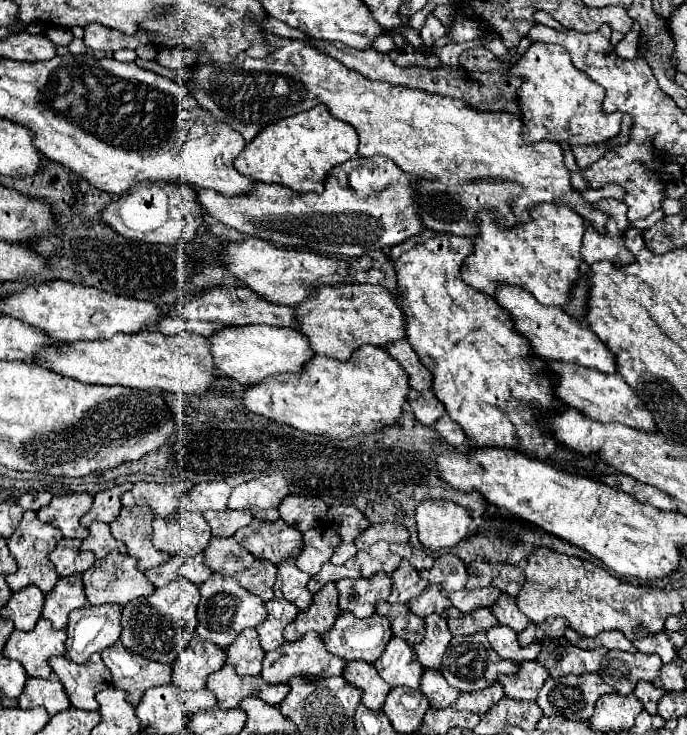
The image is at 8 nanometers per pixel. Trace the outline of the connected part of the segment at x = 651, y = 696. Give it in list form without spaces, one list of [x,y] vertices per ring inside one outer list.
[[[640,681],[634,689],[634,695],[642,701],[644,709],[650,713],[650,715],[656,715],[656,705],[658,705],[658,699],[664,695],[666,691],[662,687],[656,687],[648,681]]]

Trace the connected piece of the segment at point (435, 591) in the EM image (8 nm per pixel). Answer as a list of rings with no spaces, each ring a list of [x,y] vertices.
[[[428,585],[420,597],[414,597],[410,603],[410,611],[416,613],[418,617],[426,617],[430,613],[438,613],[440,617],[462,617],[462,613],[452,605],[448,593],[444,591],[442,585]]]

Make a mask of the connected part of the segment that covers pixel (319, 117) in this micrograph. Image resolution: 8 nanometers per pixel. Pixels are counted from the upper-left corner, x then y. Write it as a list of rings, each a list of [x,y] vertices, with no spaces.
[[[316,105],[294,117],[286,117],[274,125],[268,125],[258,137],[244,147],[236,157],[234,167],[252,181],[276,183],[296,193],[320,193],[328,171],[340,163],[358,159],[358,135],[352,125],[332,117],[324,105]]]

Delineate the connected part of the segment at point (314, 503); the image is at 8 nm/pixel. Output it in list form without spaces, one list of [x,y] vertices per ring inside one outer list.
[[[288,495],[278,507],[280,517],[292,525],[298,531],[308,529],[320,529],[326,523],[326,511],[328,507],[324,501],[316,497],[300,497],[300,495]]]

